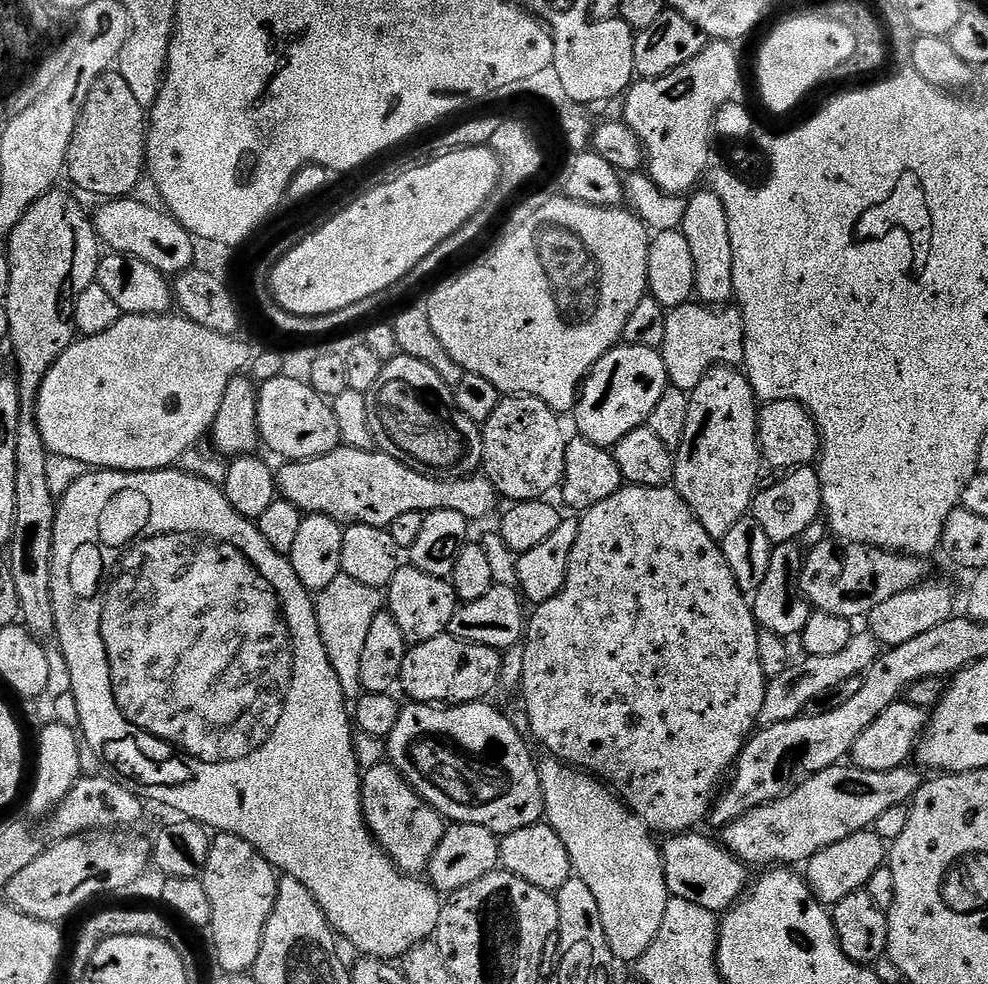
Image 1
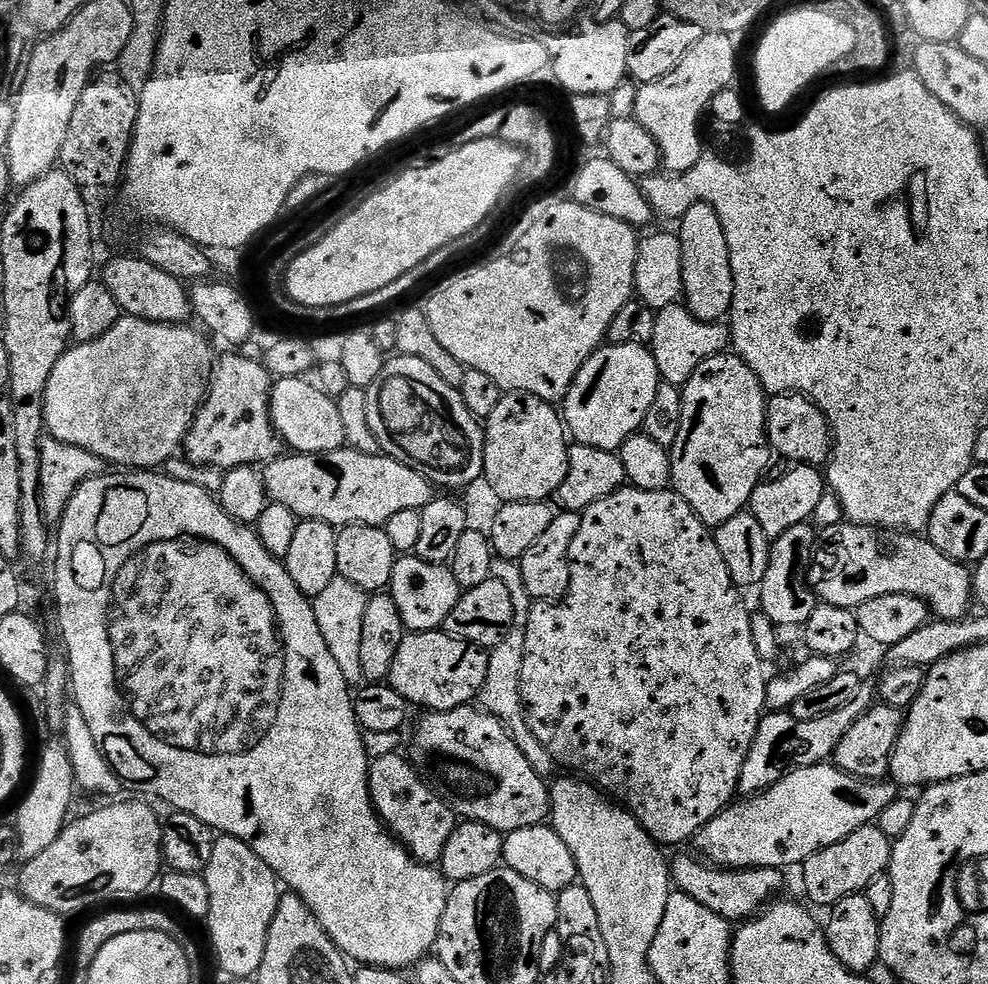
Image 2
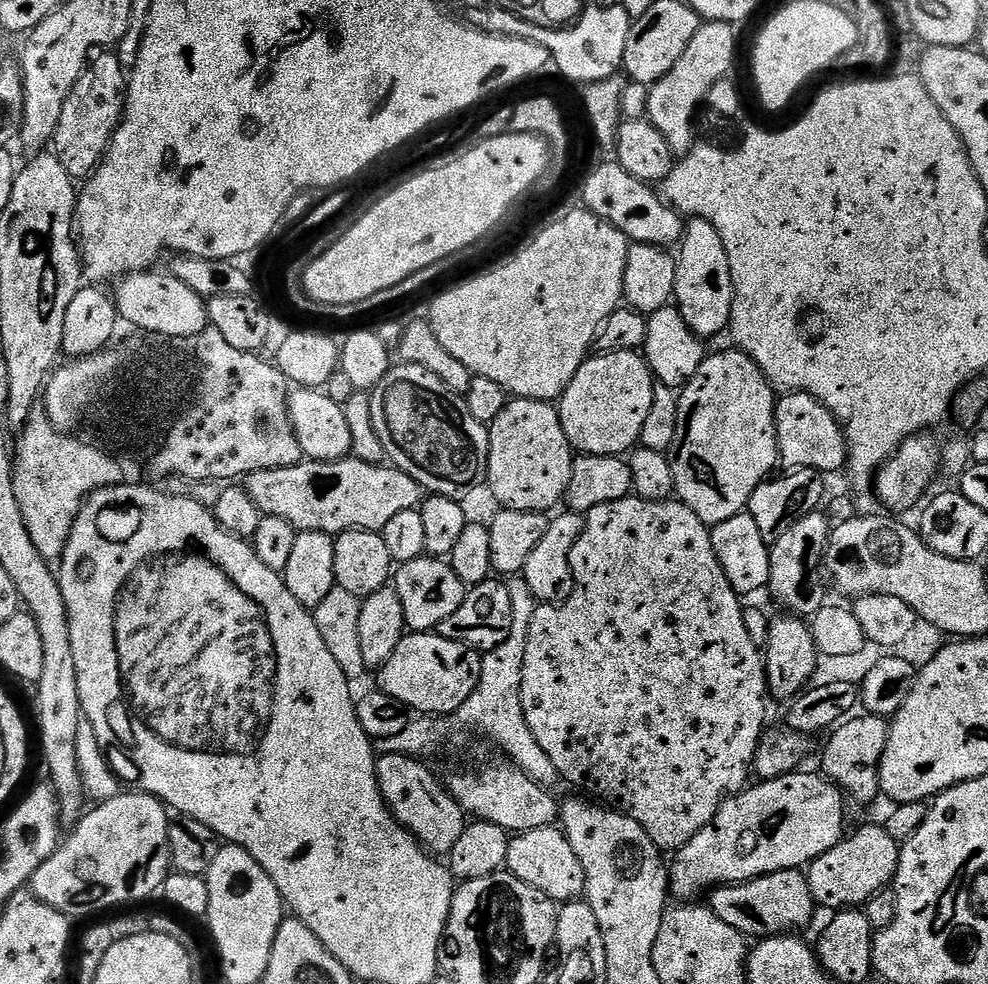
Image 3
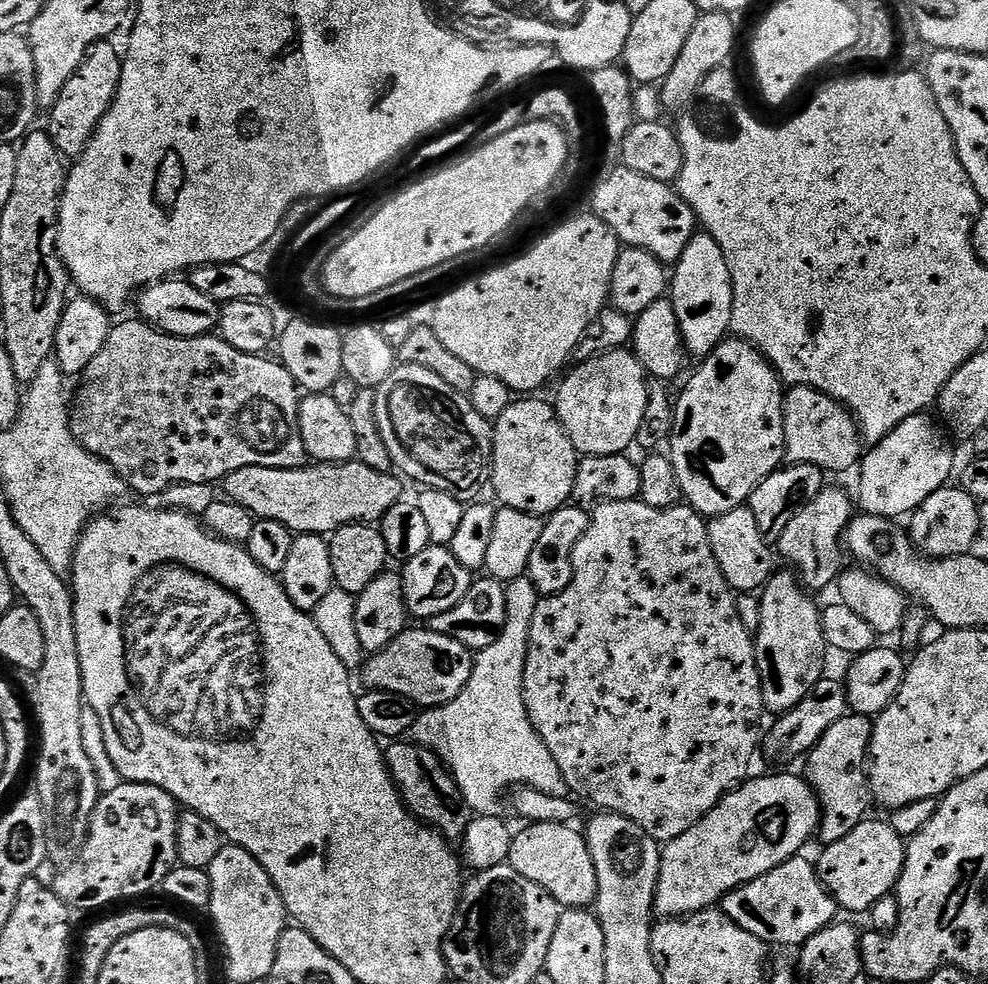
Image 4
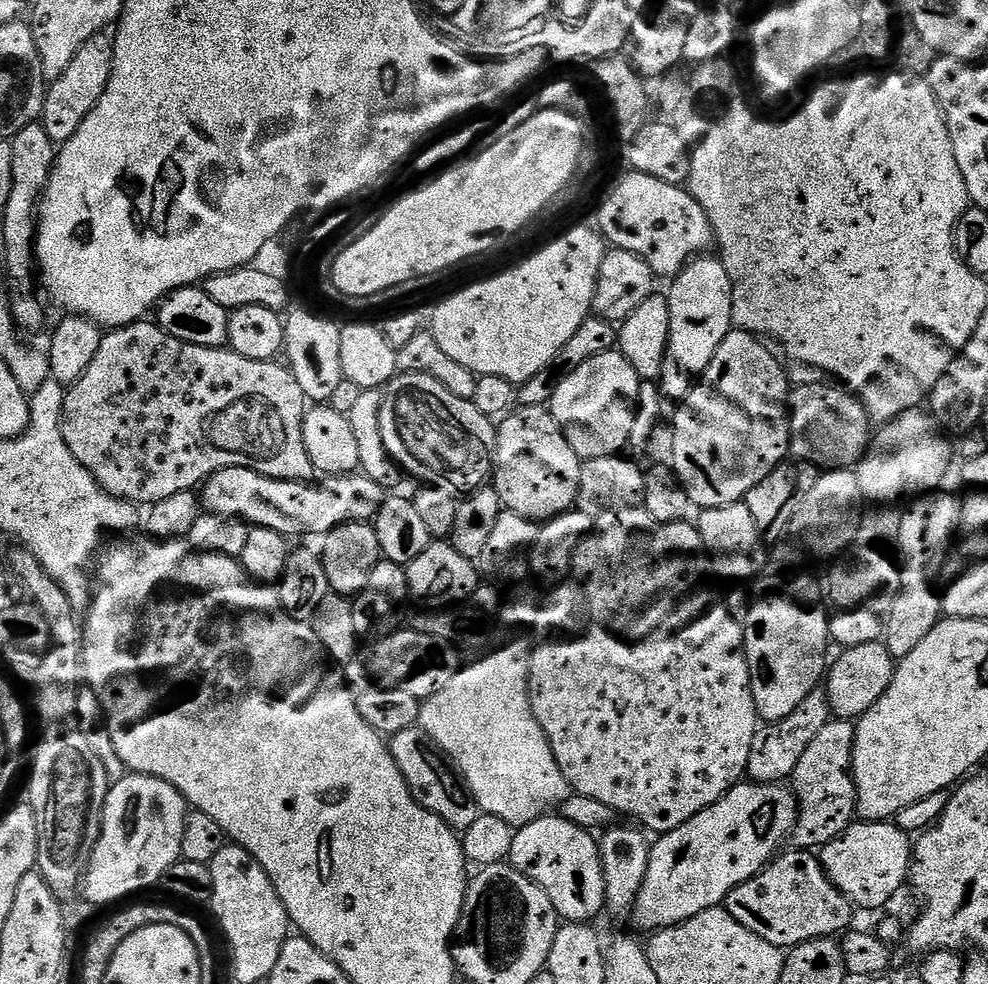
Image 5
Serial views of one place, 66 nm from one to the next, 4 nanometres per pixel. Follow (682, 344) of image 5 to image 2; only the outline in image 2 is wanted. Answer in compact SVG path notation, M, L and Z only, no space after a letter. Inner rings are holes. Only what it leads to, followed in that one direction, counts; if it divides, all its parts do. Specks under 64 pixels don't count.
M695 204L694 206L690 206L690 210L686 210L682 213L678 221L678 235L682 242L682 282L684 283L683 303L686 305L688 311L694 314L694 318L707 322L723 321L732 311L732 299L734 298L734 270L730 270L730 246L726 246L726 234L722 230L722 222L718 222L718 214L714 214L714 208L709 204Z

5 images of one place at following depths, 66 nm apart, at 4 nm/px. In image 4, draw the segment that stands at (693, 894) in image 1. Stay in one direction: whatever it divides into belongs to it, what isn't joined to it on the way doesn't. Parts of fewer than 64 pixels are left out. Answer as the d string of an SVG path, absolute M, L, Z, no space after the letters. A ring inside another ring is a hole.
M801 854L799 856L792 856L786 862L782 862L782 866L778 866L774 870L770 870L770 874L762 874L762 878L754 878L754 882L746 882L742 886L738 886L734 891L727 892L724 895L722 901L722 911L728 915L728 917L735 922L738 926L742 926L742 930L747 930L748 933L754 934L754 938L758 938L762 943L775 946L775 944L781 944L784 948L795 949L797 946L806 943L814 934L818 934L818 930L822 930L827 924L833 923L837 919L836 912L838 913L838 905L836 899L828 892L828 889L824 887L823 882L820 881L820 877L816 871L815 863L810 859L807 860L807 855Z

